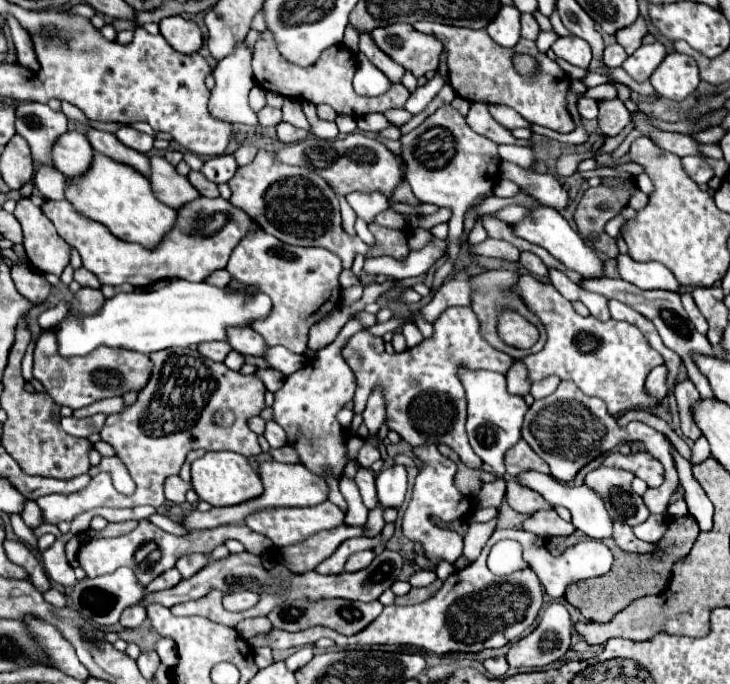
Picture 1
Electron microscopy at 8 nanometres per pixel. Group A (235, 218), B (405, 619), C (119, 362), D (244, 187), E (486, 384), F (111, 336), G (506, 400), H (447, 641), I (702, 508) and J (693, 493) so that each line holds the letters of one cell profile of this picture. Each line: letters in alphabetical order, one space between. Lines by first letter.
A
B H
C
D
E G
F
I J

